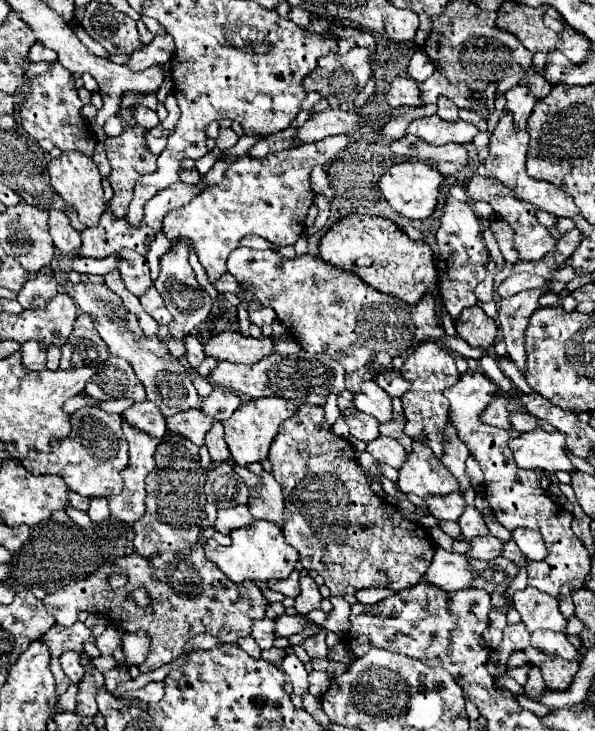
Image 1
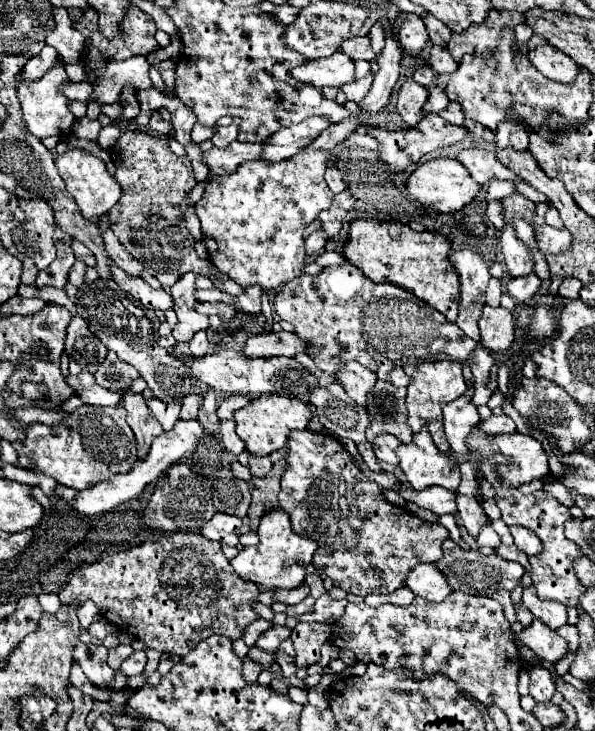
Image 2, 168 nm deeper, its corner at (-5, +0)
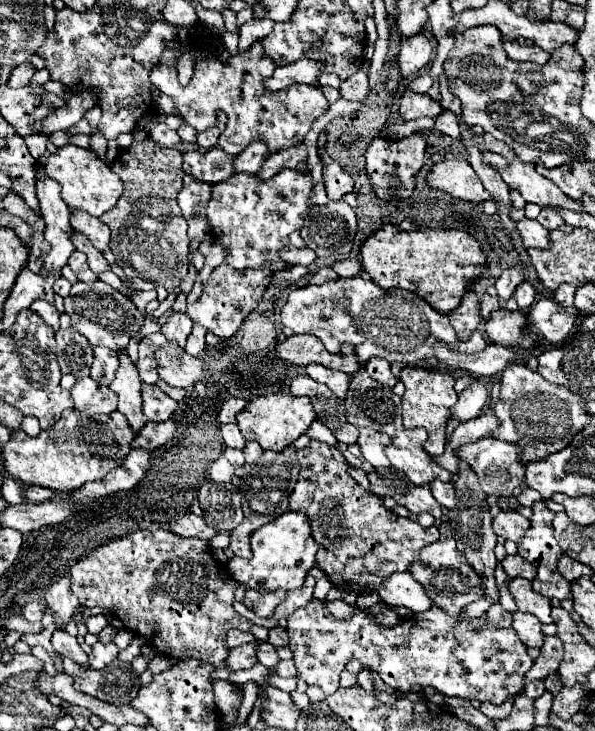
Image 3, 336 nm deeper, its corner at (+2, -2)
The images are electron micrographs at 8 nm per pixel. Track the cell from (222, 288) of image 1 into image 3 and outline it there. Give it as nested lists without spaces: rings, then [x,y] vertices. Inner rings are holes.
[[[133,143],[127,149],[121,149],[117,159],[111,163],[111,169],[121,177],[125,189],[117,205],[101,215],[111,229],[111,251],[117,257],[117,265],[129,275],[151,281],[155,285],[163,285],[167,291],[173,291],[187,277],[187,253],[189,253],[189,237],[187,237],[187,219],[181,213],[177,203],[177,193],[183,187],[183,155],[177,149],[157,147],[153,143]]]

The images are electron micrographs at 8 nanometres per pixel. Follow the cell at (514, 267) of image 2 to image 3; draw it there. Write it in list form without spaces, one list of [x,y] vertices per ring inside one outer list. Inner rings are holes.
[[[503,269],[501,277],[495,281],[495,289],[501,299],[509,299],[521,281],[523,281],[523,275],[519,269]]]

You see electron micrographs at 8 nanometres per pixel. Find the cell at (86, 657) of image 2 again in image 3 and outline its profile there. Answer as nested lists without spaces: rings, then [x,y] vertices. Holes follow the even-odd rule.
[[[55,631],[51,643],[53,643],[55,651],[61,651],[63,657],[69,657],[69,659],[73,659],[73,661],[79,663],[79,665],[85,665],[85,663],[87,663],[87,653],[79,647],[77,639],[71,637],[69,633],[65,633],[65,631]]]

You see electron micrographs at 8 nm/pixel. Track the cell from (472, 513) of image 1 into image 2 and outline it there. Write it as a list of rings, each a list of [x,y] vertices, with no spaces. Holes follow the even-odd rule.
[[[456,493],[456,505],[458,505],[458,513],[460,513],[462,521],[464,521],[466,531],[470,535],[478,537],[478,531],[484,525],[484,517],[486,517],[482,507],[476,503],[474,497],[466,497],[462,493]]]

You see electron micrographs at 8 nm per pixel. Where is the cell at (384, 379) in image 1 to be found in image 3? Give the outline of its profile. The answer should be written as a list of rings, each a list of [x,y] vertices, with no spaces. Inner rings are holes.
[[[381,357],[369,359],[367,365],[365,365],[365,371],[367,371],[375,381],[379,381],[379,383],[383,383],[383,385],[387,385],[387,387],[393,387],[393,385],[397,383],[397,379],[395,379],[393,373],[391,373],[389,363],[387,363],[385,359],[381,359]]]

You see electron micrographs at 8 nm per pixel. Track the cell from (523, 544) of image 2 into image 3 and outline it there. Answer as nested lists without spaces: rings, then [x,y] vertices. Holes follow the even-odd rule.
[[[499,511],[493,517],[493,531],[501,539],[519,543],[521,537],[525,537],[527,529],[529,529],[529,521],[523,515],[519,515],[517,511]]]

